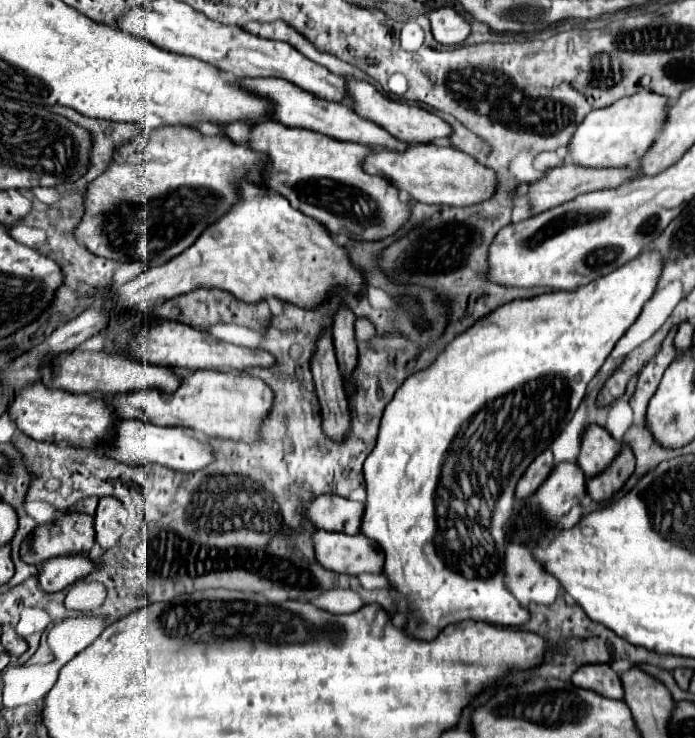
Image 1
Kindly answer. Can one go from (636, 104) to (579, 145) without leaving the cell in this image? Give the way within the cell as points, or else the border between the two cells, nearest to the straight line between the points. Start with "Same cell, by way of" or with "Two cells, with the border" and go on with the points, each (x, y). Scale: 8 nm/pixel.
Same cell, by way of (598, 145)

